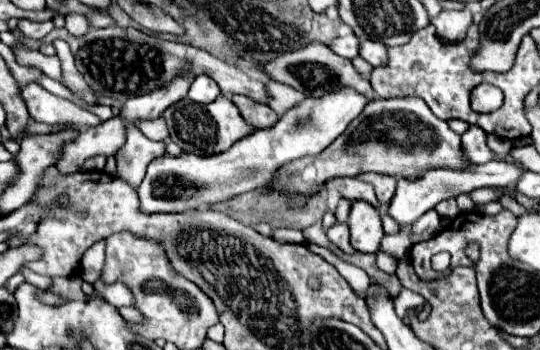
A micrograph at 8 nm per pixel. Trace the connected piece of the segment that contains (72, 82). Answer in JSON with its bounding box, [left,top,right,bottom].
[54,42,96,104]

